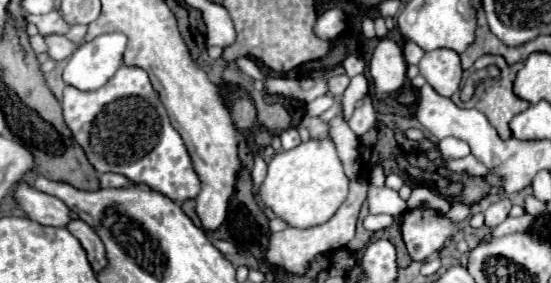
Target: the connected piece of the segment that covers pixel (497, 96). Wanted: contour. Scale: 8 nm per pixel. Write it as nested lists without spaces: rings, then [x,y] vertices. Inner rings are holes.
[[[506,67],[502,69],[502,75],[498,79],[492,79],[488,83],[488,87],[484,87],[482,91],[478,91],[470,103],[462,103],[458,93],[452,97],[452,101],[458,107],[476,107],[478,111],[482,111],[488,121],[494,125],[494,129],[498,131],[498,135],[502,139],[510,139],[510,129],[508,123],[516,113],[522,113],[530,103],[524,99],[518,99],[512,91],[512,79],[514,79],[516,67]]]

